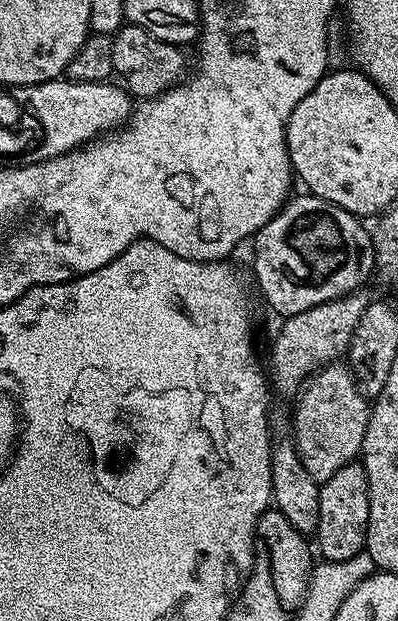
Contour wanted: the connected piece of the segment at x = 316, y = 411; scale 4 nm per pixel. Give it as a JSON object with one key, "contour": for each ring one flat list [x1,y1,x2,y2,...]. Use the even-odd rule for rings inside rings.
{"contour":[[335,362,314,373,297,397,298,409,292,416,292,439,304,462,304,470,316,481,332,478,340,466,359,459,364,434,368,430,371,405,354,380,354,373,345,363]]}

